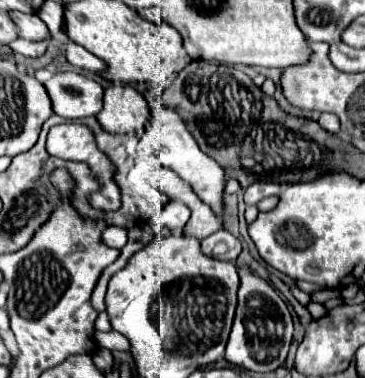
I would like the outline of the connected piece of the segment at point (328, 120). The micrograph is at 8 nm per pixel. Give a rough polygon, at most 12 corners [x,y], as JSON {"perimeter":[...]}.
{"perimeter":[[322,113],[318,123],[326,131],[336,134],[339,119],[332,113]]}

